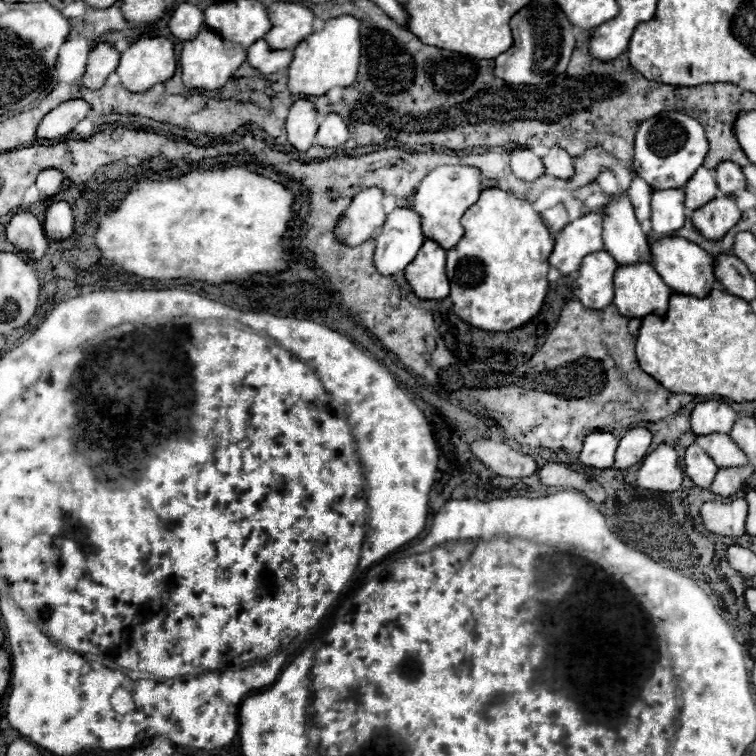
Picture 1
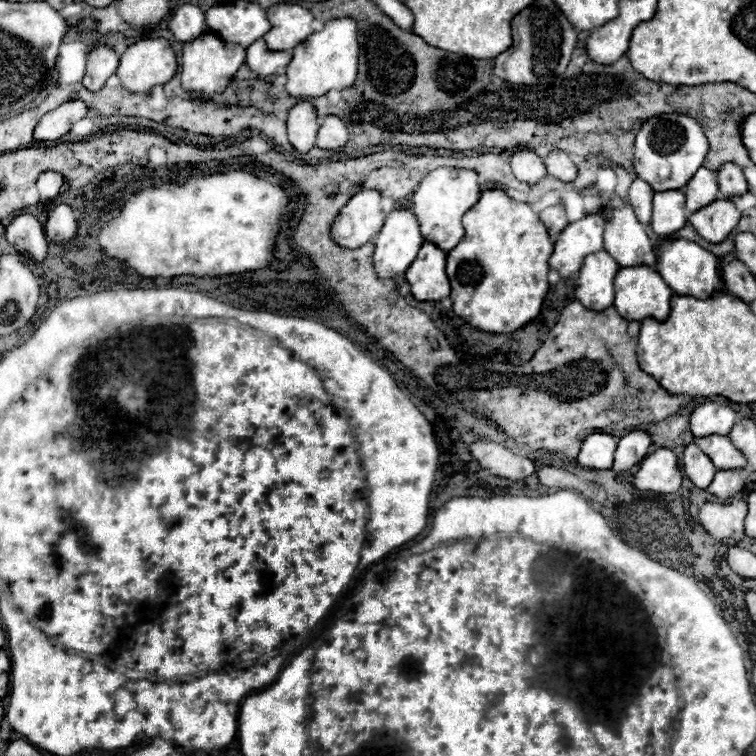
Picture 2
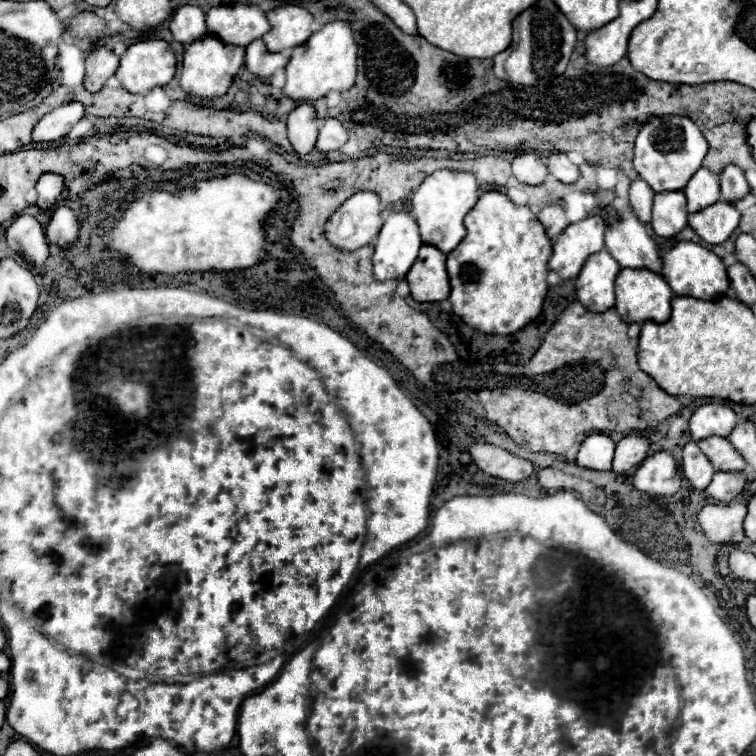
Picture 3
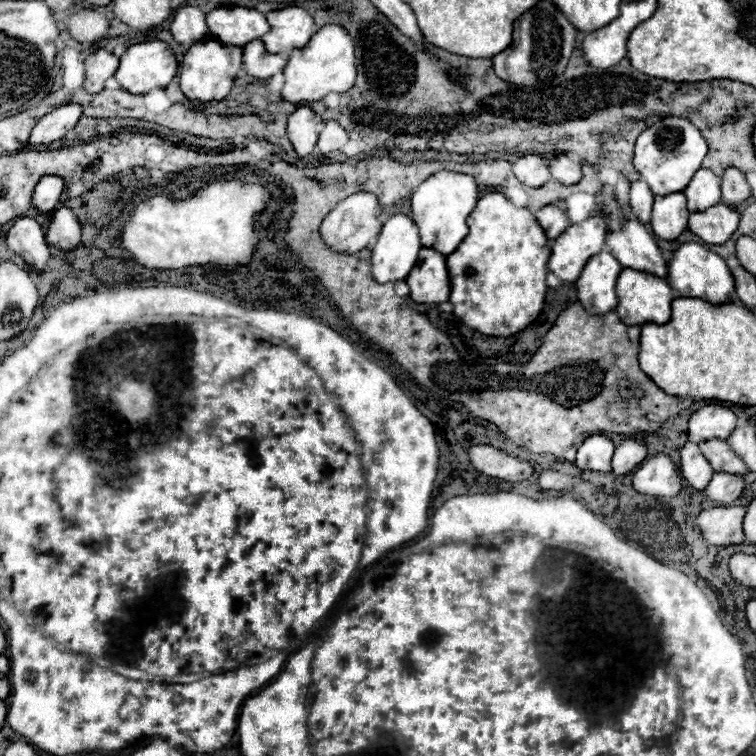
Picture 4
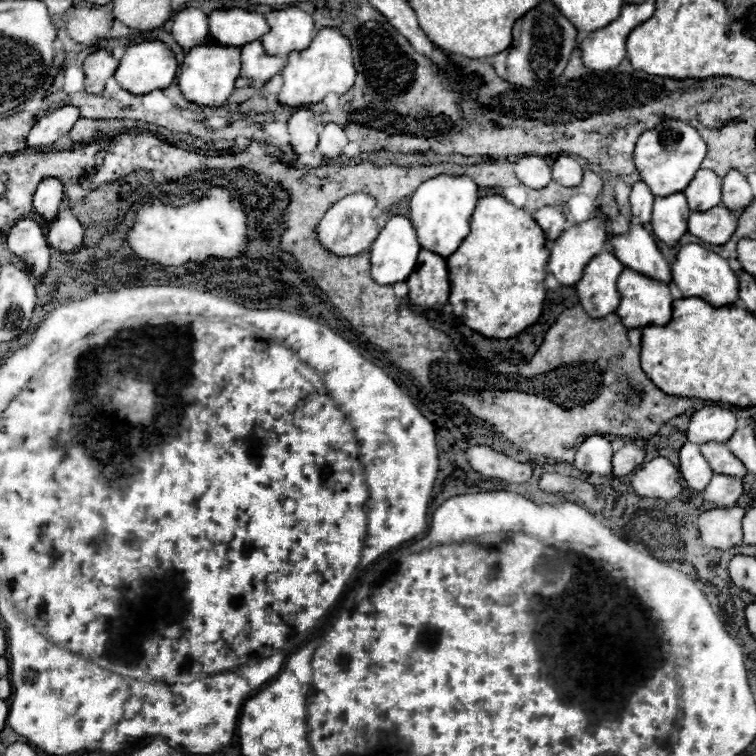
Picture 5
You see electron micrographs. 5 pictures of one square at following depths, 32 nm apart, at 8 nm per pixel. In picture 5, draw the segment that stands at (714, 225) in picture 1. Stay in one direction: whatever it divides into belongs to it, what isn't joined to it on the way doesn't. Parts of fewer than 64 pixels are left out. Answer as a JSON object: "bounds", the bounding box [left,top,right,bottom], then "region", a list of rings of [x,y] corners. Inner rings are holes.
{"bounds":[688,206,736,246],"region":[[[716,206],[708,212],[692,212],[688,232],[708,244],[722,246],[732,238],[736,224],[736,216],[728,208]]]}

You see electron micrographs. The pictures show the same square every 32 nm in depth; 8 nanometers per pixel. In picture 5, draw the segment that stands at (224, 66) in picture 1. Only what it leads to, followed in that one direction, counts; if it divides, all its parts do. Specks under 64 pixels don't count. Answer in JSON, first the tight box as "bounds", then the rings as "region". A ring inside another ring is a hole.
{"bounds":[180,42,240,108],"region":[[[214,42],[204,46],[194,46],[186,52],[182,66],[180,66],[180,92],[182,96],[198,106],[216,108],[222,106],[234,92],[236,80],[240,78],[240,48],[222,48]]]}

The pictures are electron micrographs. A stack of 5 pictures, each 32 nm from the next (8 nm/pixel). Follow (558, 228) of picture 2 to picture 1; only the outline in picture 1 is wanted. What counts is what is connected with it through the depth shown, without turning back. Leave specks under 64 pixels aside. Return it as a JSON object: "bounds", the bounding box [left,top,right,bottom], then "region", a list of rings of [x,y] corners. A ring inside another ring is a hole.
{"bounds":[540,204,570,234],"region":[[[558,204],[554,208],[548,208],[544,212],[540,212],[546,228],[550,230],[550,234],[558,234],[570,220],[568,220],[568,212],[564,208],[564,204]]]}

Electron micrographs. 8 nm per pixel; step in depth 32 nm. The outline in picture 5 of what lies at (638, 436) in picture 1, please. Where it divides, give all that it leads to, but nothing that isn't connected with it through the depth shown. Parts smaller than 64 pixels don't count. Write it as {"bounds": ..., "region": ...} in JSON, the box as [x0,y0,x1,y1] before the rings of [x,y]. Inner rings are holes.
{"bounds":[612,444,644,476],"region":[[[626,444],[618,452],[614,452],[612,458],[612,476],[626,476],[634,472],[642,460],[644,460],[644,450],[638,448],[636,444]]]}

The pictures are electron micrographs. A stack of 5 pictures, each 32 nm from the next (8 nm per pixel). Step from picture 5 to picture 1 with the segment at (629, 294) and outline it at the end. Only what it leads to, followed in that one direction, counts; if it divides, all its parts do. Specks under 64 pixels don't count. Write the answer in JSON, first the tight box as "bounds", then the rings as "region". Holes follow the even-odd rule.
{"bounds":[614,262,672,320],"region":[[[646,262],[618,266],[614,274],[614,306],[628,320],[642,320],[648,314],[666,316],[670,296],[672,290]]]}

